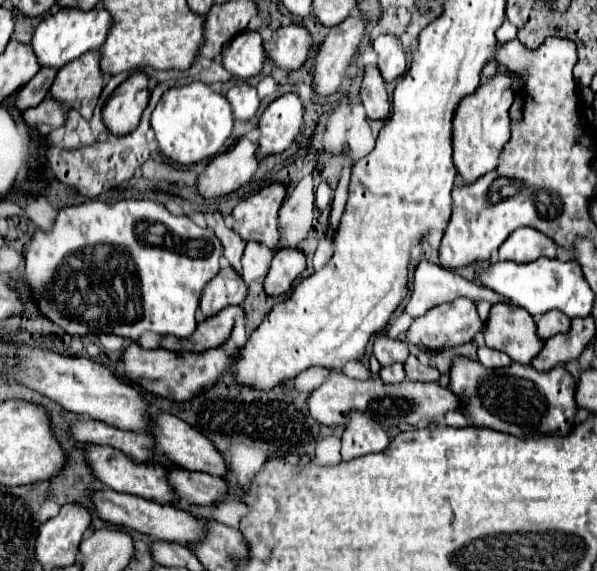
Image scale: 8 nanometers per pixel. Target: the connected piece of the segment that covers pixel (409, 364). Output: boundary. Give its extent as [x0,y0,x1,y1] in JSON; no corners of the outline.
[404,355,440,383]

